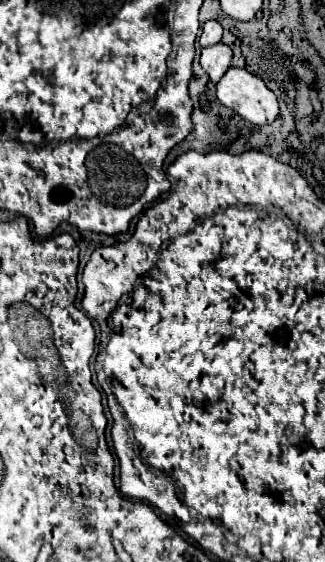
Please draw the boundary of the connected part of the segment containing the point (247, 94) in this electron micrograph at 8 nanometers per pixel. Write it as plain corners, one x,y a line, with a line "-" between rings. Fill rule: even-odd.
230,67
216,83
216,97
254,125
268,125
278,117
276,95
246,69

